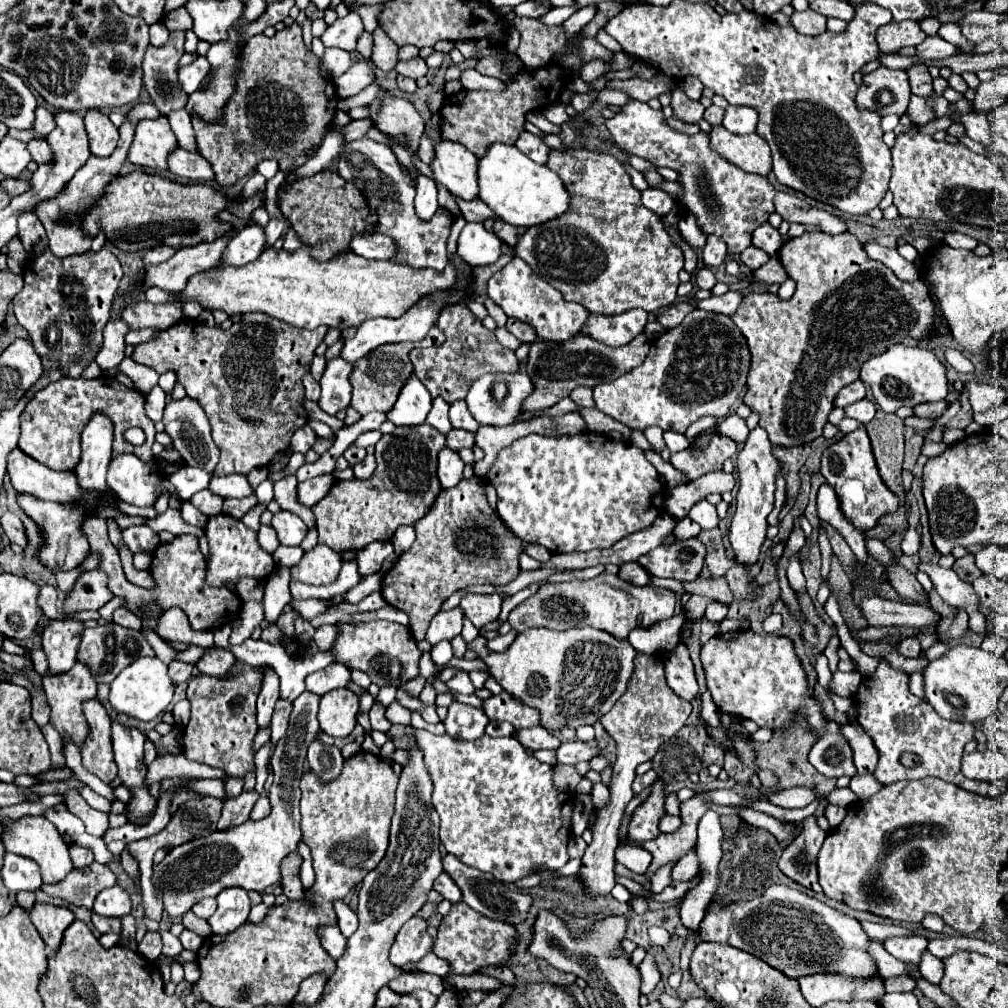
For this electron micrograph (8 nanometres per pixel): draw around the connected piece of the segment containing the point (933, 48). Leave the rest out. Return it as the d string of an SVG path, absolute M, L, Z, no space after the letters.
M938 35L926 37L926 39L916 47L916 51L918 51L918 57L920 57L920 59L926 59L926 61L930 61L930 59L946 59L946 57L958 53L958 49L956 49L952 43L944 41L944 39L938 37Z

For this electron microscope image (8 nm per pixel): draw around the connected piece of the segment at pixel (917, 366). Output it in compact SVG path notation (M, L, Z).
M904 345L890 347L886 353L876 355L862 365L860 379L872 389L874 399L886 413L894 413L902 405L916 407L918 403L942 401L948 395L944 365L932 351L920 347L904 347Z

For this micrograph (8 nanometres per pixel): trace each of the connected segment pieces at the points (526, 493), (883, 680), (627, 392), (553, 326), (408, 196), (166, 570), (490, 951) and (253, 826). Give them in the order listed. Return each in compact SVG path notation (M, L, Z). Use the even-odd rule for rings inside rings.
M600 433L574 437L528 435L504 447L484 479L496 487L498 515L524 543L544 545L550 553L608 549L616 541L650 527L664 513L664 483L646 455L628 443Z
M880 659L874 675L864 677L860 681L858 691L852 697L852 701L858 707L858 723L872 737L880 753L880 761L874 771L874 777L880 785L890 785L902 779L912 781L912 779L924 779L924 777L938 777L938 779L958 785L960 789L980 793L984 797L996 799L1000 795L992 783L972 781L964 777L960 771L960 759L964 753L964 745L974 739L972 723L958 723L958 721L942 719L928 701L910 693L908 673L892 669L888 661ZM906 751L916 753L922 759L922 763L914 769L906 769L898 761L898 757Z
M696 309L680 327L668 329L652 341L644 363L612 383L594 389L596 409L628 425L644 429L658 425L664 431L684 433L690 423L704 415L726 417L746 387L750 351L744 335L728 315Z
M514 257L504 269L492 275L492 279L488 281L488 297L498 303L508 317L532 325L536 331L536 341L564 343L574 337L588 319L588 311L582 305L566 303L560 291L556 291L550 283L538 277L520 257Z
M368 137L356 139L344 147L344 155L338 159L338 173L342 179L354 183L366 197L370 209L378 215L376 233L384 233L396 241L400 247L392 261L406 263L412 267L430 267L442 271L448 265L446 239L452 227L452 215L446 209L438 209L430 221L420 221L414 213L416 189L410 185L408 173L404 173L394 157L394 153Z
M102 517L88 519L88 523L84 523L84 533L88 535L90 551L100 551L100 555L102 555L100 567L110 577L110 583L108 583L110 591L114 595L124 597L126 601L130 601L128 609L136 617L142 619L142 631L144 629L154 629L156 631L158 617L166 611L166 607L180 607L186 613L186 617L190 621L190 627L194 631L216 629L216 627L222 625L222 617L224 617L224 625L234 621L234 619L238 619L238 613L240 613L240 607L242 607L242 599L236 593L232 593L230 589L226 589L226 587L210 587L206 583L206 559L200 553L198 537L194 537L194 535L178 535L172 543L162 543L154 551L150 571L152 571L152 575L156 579L156 589L146 591L146 589L136 587L136 585L132 585L130 581L124 579L119 553L116 551L116 547L110 543L106 519L102 519ZM146 603L156 603L160 607L160 613L156 617L148 617L144 613L144 609L140 609Z
M456 903L452 905L450 913L442 917L434 953L450 963L450 975L472 975L478 973L482 967L504 967L516 951L516 943L518 931L512 925L492 921L470 909L466 903Z
M304 691L294 701L294 711L290 715L290 727L280 739L274 755L272 755L272 769L274 781L268 789L272 811L266 819L260 821L246 821L240 827L228 827L224 831L214 831L208 837L200 837L170 849L162 863L154 867L152 881L164 901L164 909L170 917L180 917L202 897L216 897L226 887L244 887L246 891L264 891L270 885L280 885L280 865L282 859L290 853L298 851L298 843L302 843L300 831L300 777L302 777L302 763L306 759L306 751L310 741L320 731L316 713L318 713L320 697Z

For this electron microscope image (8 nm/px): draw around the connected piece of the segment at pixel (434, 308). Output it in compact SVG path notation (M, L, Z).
M438 293L438 295L434 295L434 297L422 299L416 307L412 307L412 309L408 311L408 315L402 315L400 319L382 319L382 317L380 317L380 319L368 319L368 321L364 321L364 323L358 327L356 335L344 343L342 359L348 359L350 363L356 363L356 361L358 361L360 357L364 357L368 351L372 351L372 349L376 349L376 347L380 347L380 345L384 345L384 343L422 341L422 339L426 337L426 333L430 331L430 327L436 323L438 313L440 313L440 309L442 309L444 305L446 305L446 301L444 301L444 297L440 297L440 293Z

